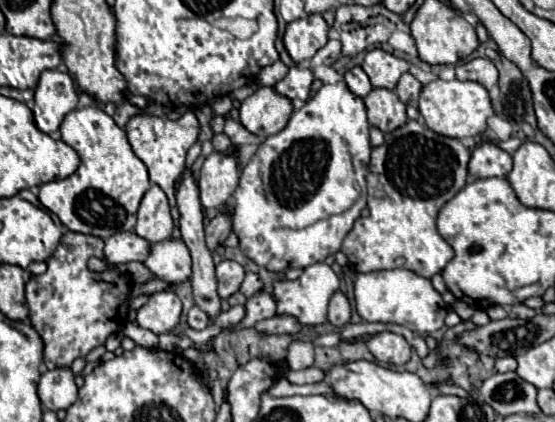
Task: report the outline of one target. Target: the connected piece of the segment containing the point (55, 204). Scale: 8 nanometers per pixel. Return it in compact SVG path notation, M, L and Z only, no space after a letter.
M97 106L69 112L59 130L61 140L79 152L81 166L65 180L43 184L39 188L41 204L75 232L109 238L111 234L133 230L139 202L149 190L149 174L147 166L133 154L125 130Z

